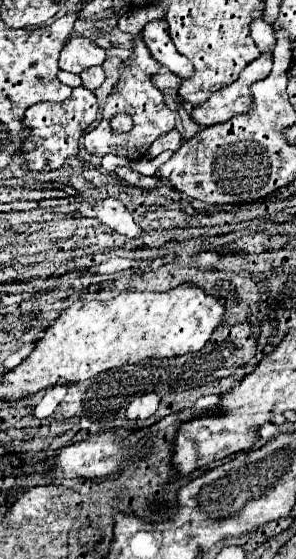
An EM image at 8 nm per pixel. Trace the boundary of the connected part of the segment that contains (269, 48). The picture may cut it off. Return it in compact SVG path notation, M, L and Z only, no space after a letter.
M257 19L251 23L251 37L261 53L273 53L275 45L275 29L271 23L265 23L263 19Z

